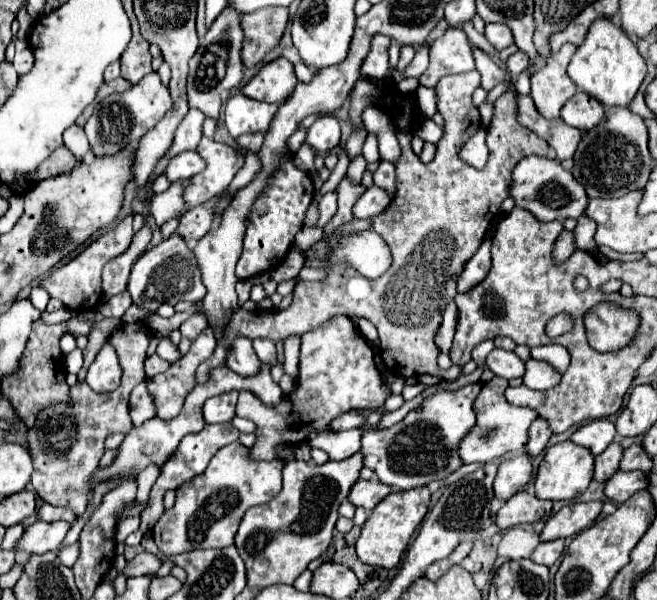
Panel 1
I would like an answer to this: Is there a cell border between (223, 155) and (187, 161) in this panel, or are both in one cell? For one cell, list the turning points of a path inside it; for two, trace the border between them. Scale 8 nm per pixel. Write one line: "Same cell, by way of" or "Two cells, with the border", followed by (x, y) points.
Two cells, with the border (188, 180), (192, 178), (192, 176), (195, 176), (196, 174), (202, 172), (202, 170), (205, 168), (204, 160), (202, 160), (202, 157), (196, 151)

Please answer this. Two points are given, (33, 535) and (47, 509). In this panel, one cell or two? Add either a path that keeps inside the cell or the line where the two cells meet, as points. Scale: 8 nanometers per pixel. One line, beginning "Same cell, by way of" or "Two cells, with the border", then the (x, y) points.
Two cells, with the border (38, 519), (43, 520), (44, 522), (64, 521), (69, 522), (71, 525)

